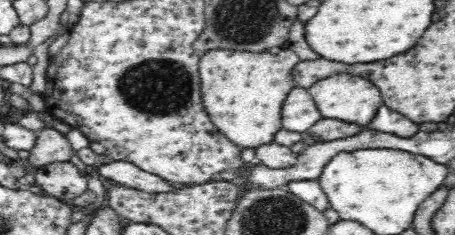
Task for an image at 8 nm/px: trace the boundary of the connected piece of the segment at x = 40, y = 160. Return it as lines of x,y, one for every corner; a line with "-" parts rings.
51,129
36,132
34,145
29,149
29,162
35,167
53,161
66,161
72,156
72,146
66,137

